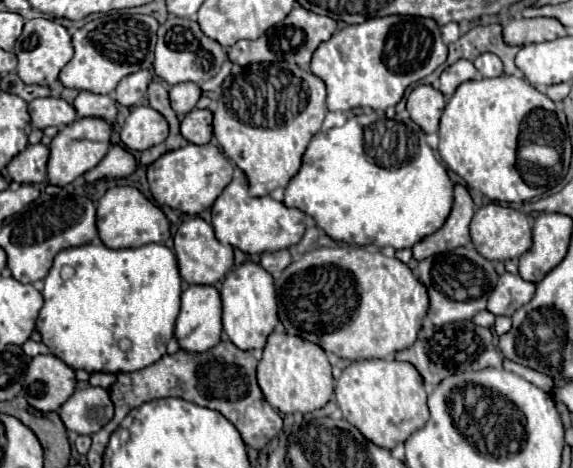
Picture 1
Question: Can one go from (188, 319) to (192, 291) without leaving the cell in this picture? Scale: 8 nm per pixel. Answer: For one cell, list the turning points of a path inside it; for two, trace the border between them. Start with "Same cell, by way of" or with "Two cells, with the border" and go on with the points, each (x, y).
Same cell, by way of (189, 318)

